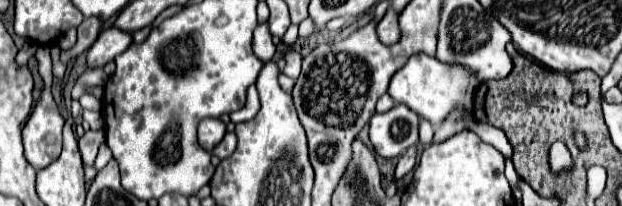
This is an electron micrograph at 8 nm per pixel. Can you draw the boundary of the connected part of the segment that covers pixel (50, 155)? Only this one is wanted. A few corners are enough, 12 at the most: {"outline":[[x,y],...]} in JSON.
{"outline":[[49,45],[35,57],[44,93],[32,109],[22,137],[24,155],[36,169],[62,151],[64,117],[51,93]]}

